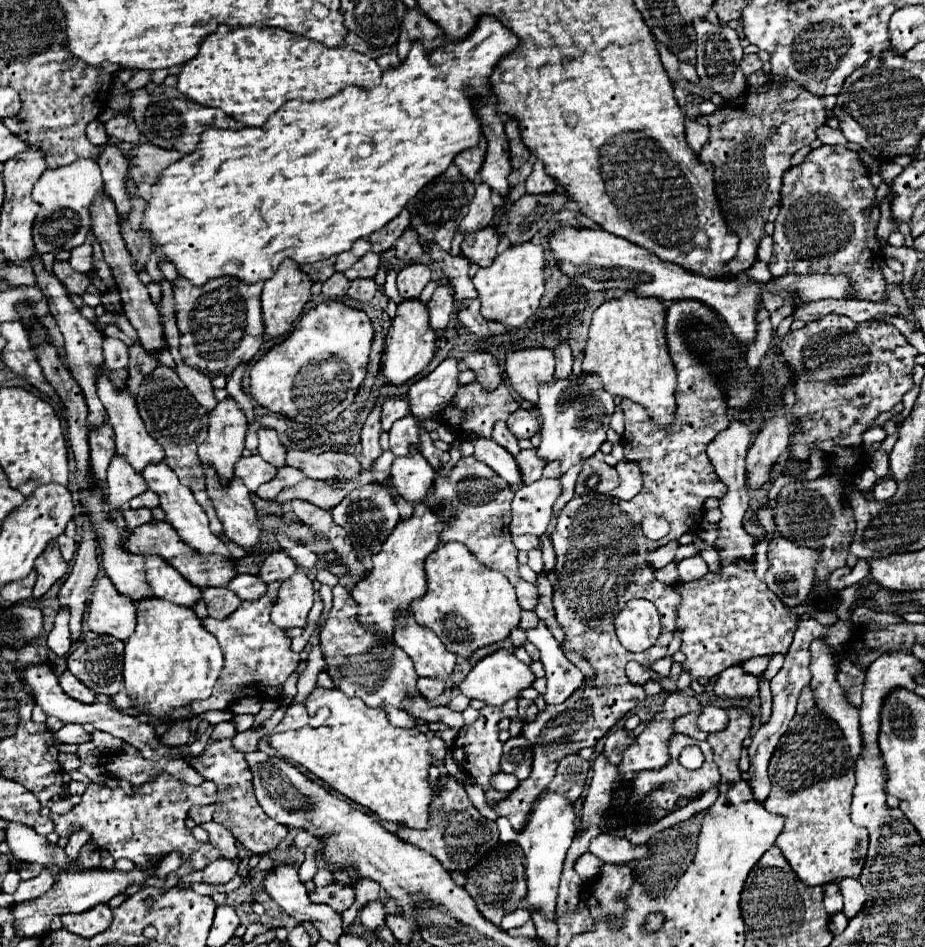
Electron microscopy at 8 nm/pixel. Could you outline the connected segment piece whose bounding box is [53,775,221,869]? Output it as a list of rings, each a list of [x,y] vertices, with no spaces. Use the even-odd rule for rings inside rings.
[[[159,775],[145,787],[135,787],[133,795],[125,795],[121,787],[109,789],[101,783],[89,783],[89,789],[81,795],[81,803],[69,813],[53,817],[55,833],[65,837],[71,835],[73,825],[81,825],[81,831],[89,831],[91,843],[99,849],[107,849],[115,859],[131,859],[137,867],[147,867],[153,859],[165,857],[169,851],[179,851],[183,857],[195,855],[195,869],[209,865],[221,853],[211,843],[199,843],[193,833],[185,827],[187,811],[193,803],[209,805],[215,803],[215,783],[203,781],[201,785],[185,785],[175,781],[171,775]]]

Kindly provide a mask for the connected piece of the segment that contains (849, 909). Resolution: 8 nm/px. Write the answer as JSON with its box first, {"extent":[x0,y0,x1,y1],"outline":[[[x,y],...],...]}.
{"extent":[837,877,867,917],"outline":[[[853,877],[839,879],[837,885],[839,885],[839,889],[841,889],[843,897],[845,897],[845,909],[843,909],[843,913],[845,913],[847,917],[853,917],[853,915],[865,905],[867,895],[865,895],[861,883],[859,883],[857,879],[853,879]]]}

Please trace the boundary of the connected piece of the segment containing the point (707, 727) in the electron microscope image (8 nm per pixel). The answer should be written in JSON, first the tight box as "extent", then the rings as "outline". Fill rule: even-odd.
{"extent":[697,705,727,733],"outline":[[[707,705],[703,707],[699,719],[697,719],[697,727],[705,733],[713,733],[713,731],[721,731],[725,729],[725,723],[727,723],[727,713],[719,707],[713,707],[713,705]]]}

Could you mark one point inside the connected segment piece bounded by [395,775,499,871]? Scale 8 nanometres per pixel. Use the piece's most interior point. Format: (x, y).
(458, 836)

